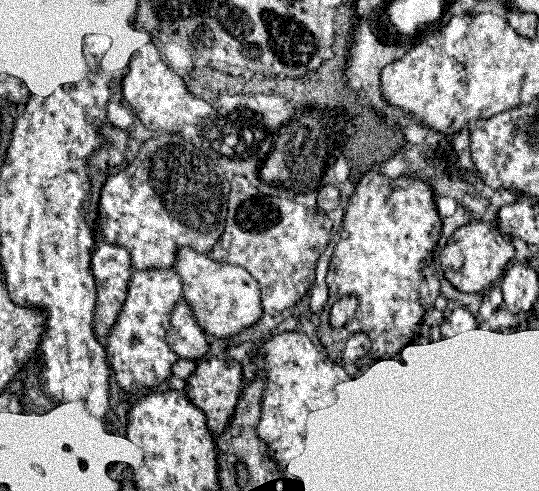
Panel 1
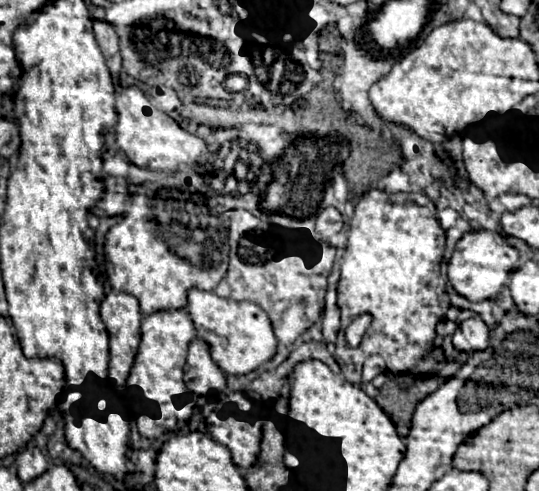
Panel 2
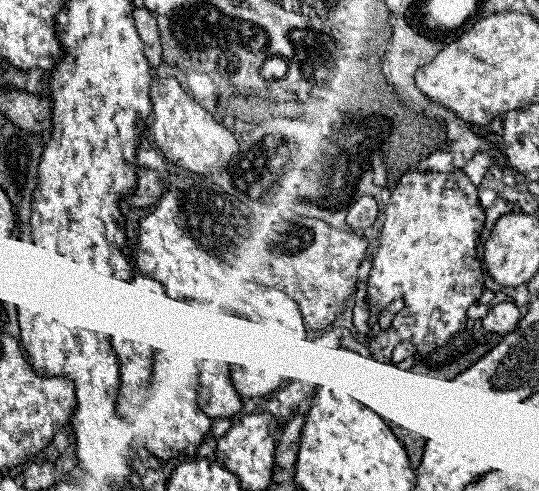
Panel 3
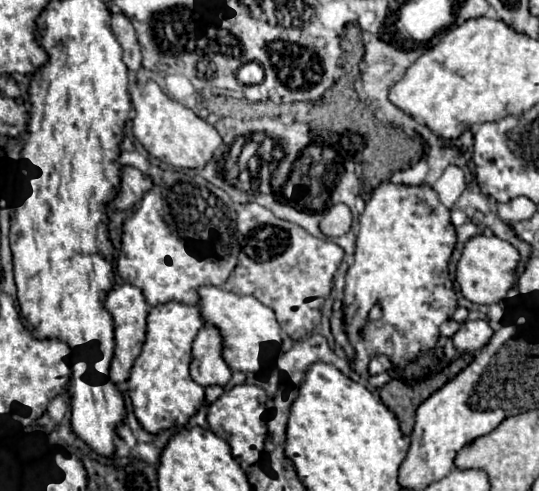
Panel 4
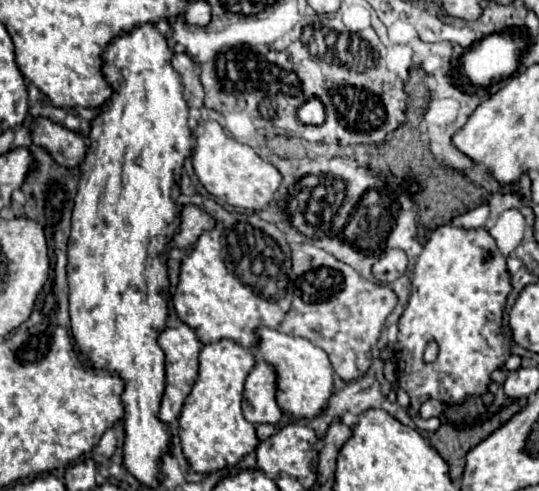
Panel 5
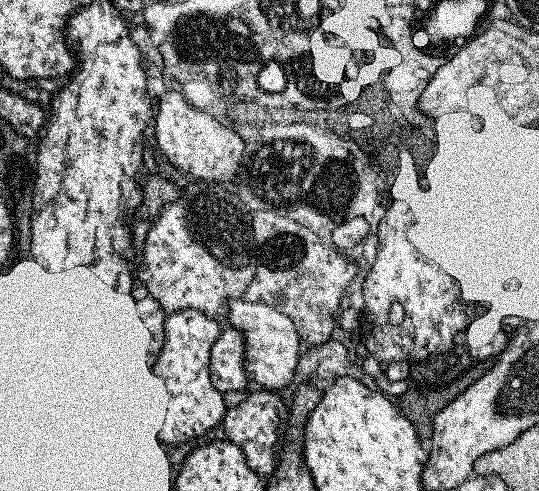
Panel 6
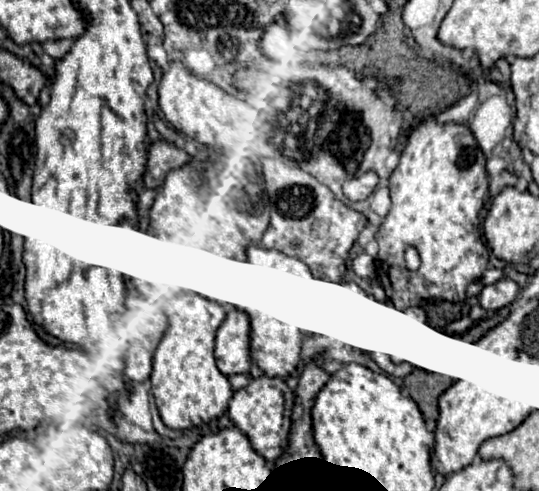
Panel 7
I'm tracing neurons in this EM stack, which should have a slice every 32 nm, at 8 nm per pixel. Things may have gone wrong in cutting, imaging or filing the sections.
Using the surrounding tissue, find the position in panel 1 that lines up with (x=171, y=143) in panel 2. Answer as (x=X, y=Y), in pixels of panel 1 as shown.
(x=179, y=102)

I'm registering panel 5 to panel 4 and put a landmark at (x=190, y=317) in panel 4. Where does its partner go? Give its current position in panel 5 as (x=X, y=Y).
(x=242, y=356)

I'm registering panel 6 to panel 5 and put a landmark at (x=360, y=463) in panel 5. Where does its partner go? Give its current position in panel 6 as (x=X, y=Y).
(x=327, y=429)

